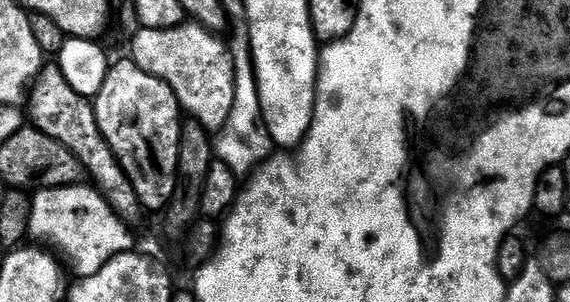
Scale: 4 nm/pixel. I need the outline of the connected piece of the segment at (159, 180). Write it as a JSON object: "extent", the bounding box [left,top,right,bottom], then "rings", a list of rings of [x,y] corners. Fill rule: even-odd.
{"extent":[94,60,184,206],"rings":[[[134,60],[120,62],[109,69],[106,76],[106,84],[96,93],[94,105],[96,107],[96,119],[100,121],[100,130],[110,148],[116,153],[117,158],[133,162],[140,169],[144,182],[149,186],[146,202],[156,206],[159,202],[171,203],[177,197],[176,185],[180,182],[180,136],[184,130],[180,127],[180,110],[182,103],[176,95],[171,84],[163,78],[146,72]]]}

